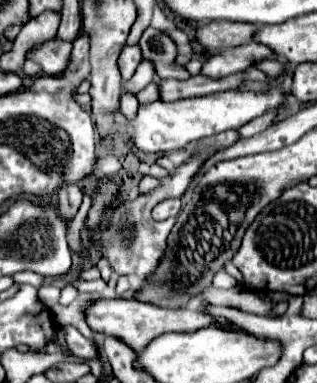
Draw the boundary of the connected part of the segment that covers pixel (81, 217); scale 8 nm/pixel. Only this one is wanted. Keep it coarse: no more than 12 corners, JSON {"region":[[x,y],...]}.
{"region":[[83,194],[82,204],[67,233],[67,241],[75,253],[86,251],[81,232],[91,197]]}

